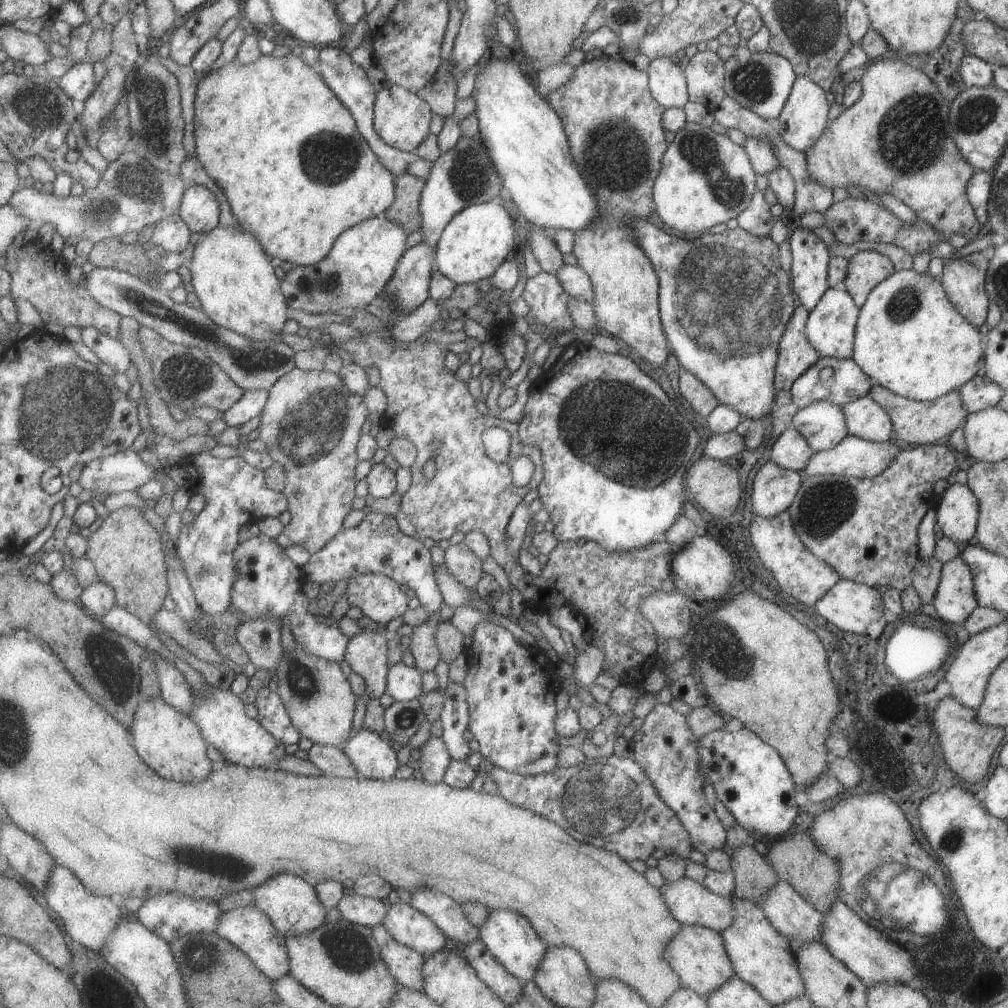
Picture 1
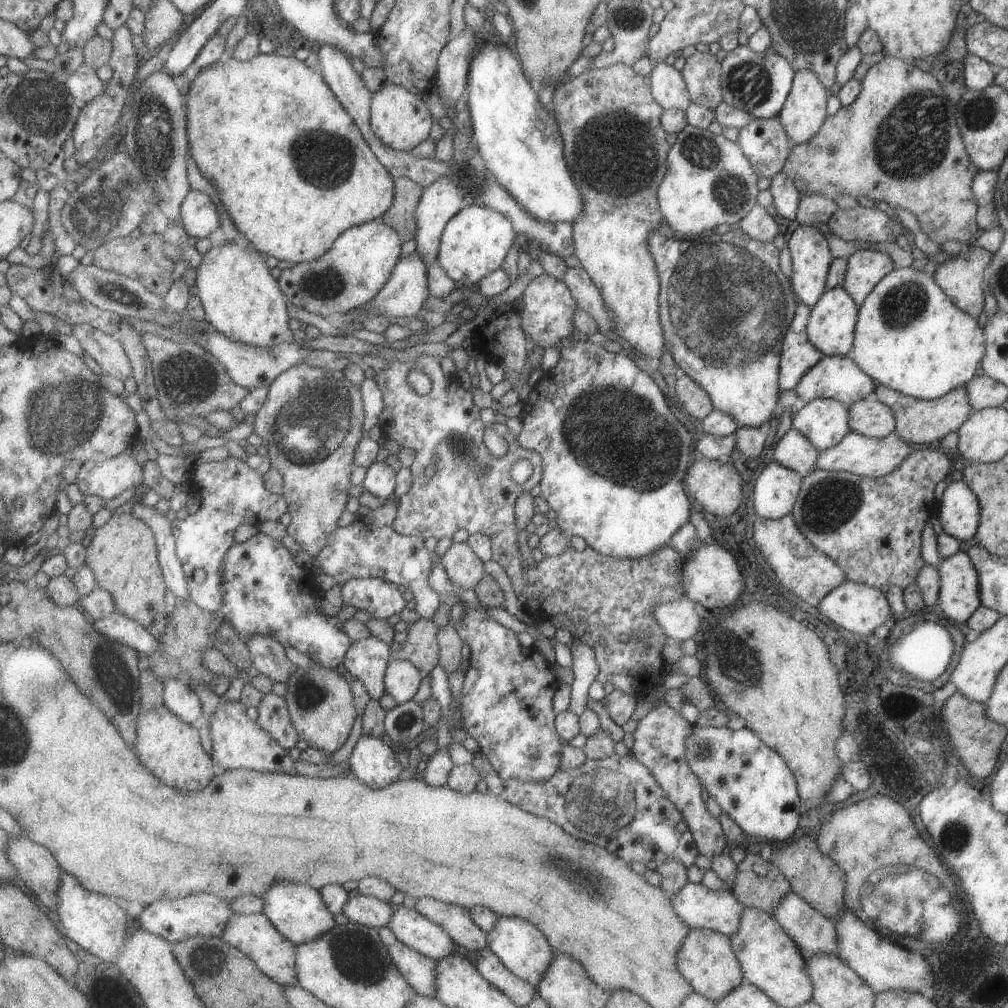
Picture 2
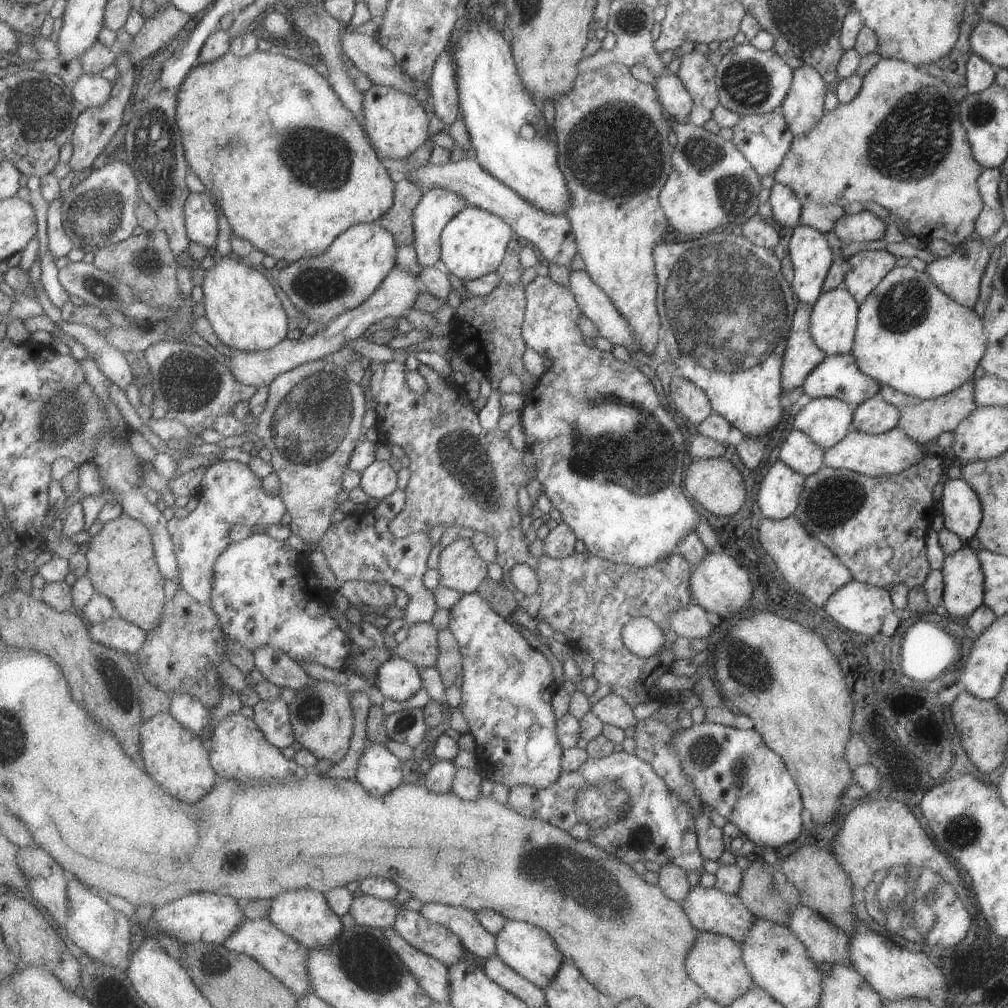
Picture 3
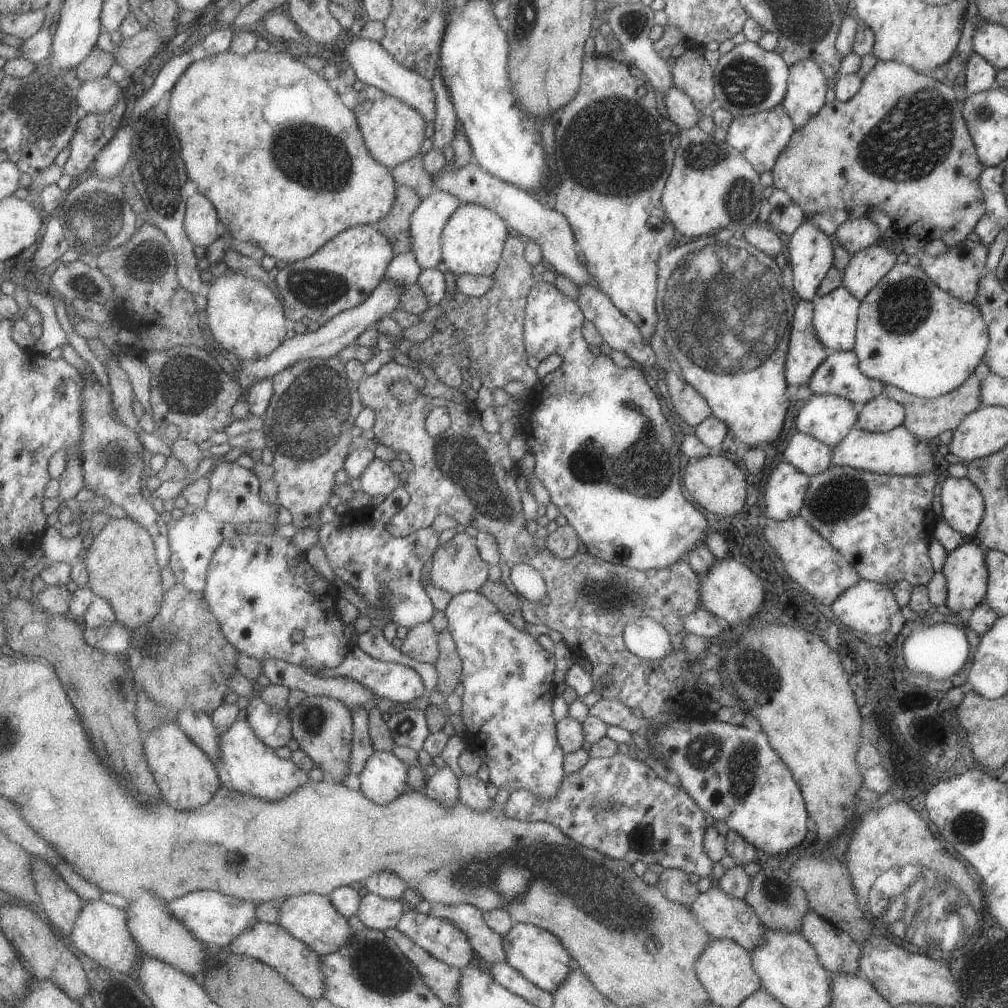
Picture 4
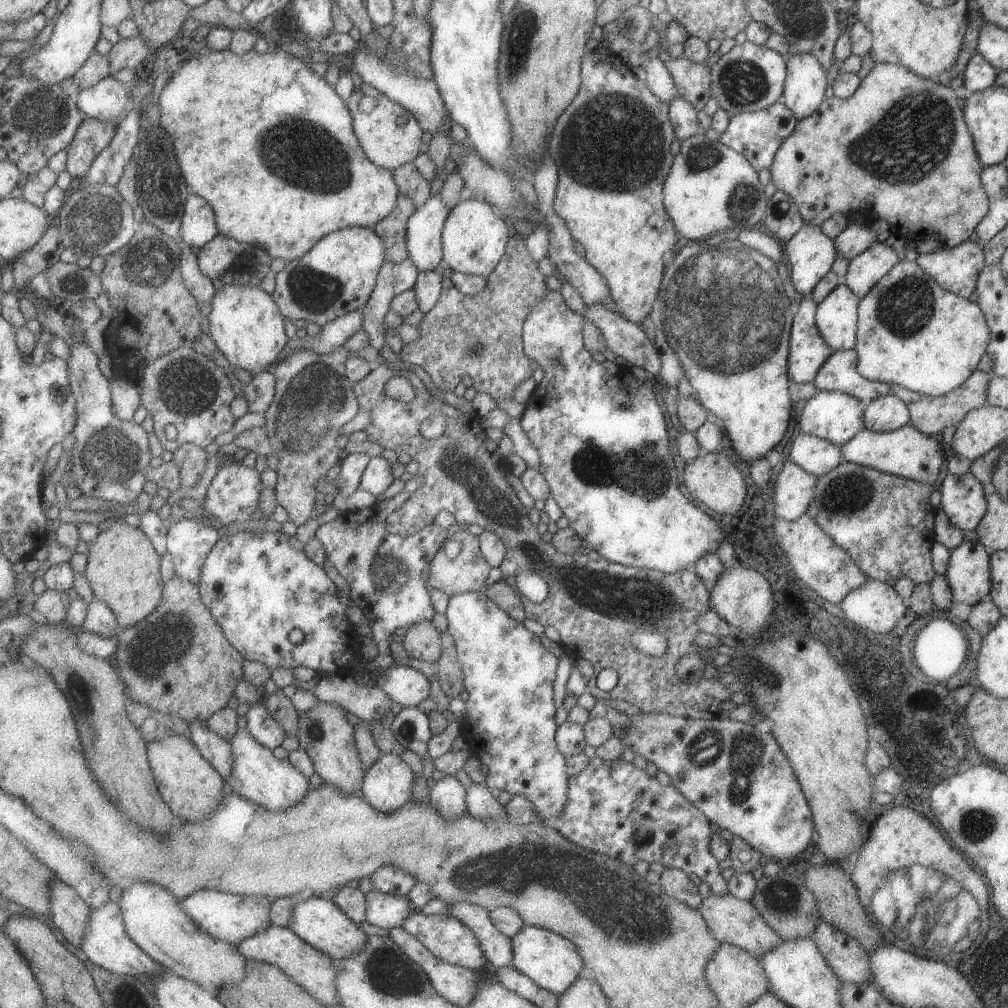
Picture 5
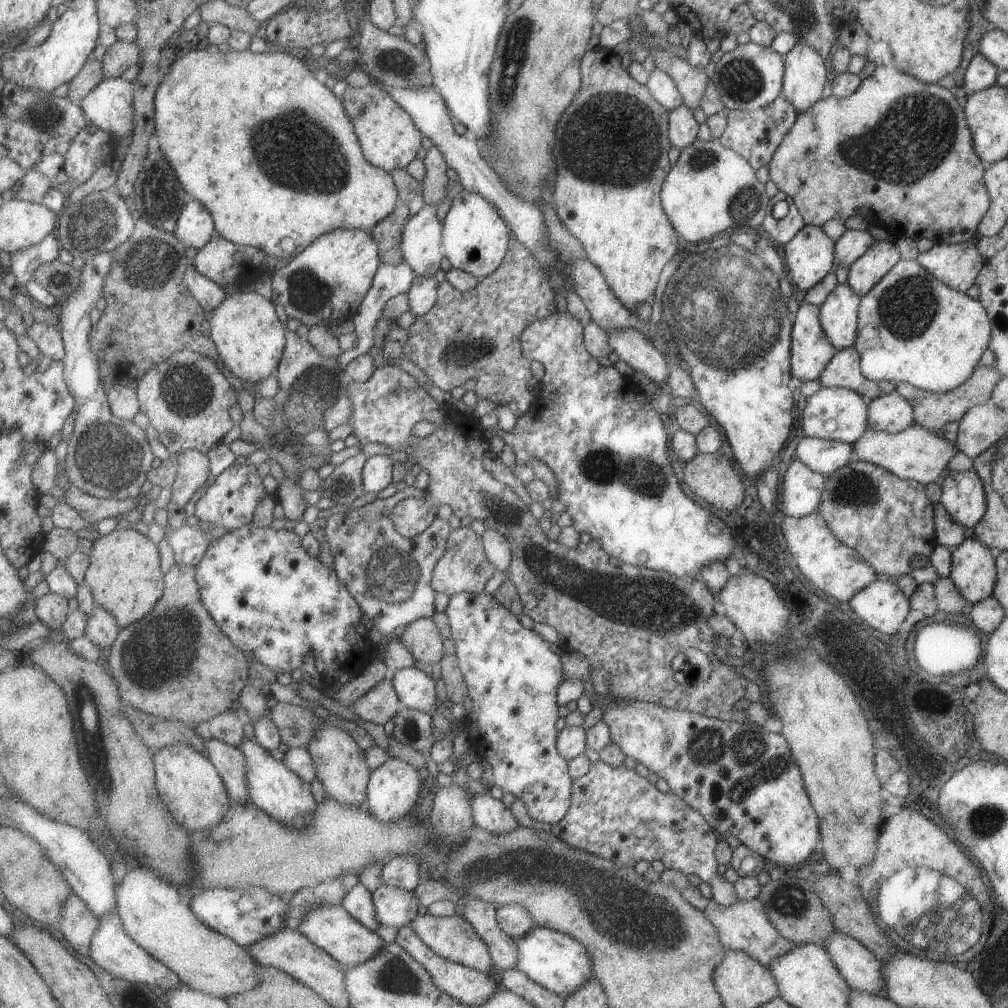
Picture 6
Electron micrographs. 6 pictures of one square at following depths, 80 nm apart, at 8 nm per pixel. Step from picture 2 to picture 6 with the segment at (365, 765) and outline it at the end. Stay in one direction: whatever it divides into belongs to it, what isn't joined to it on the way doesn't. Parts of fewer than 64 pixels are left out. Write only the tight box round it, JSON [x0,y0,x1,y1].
[366,757,424,823]

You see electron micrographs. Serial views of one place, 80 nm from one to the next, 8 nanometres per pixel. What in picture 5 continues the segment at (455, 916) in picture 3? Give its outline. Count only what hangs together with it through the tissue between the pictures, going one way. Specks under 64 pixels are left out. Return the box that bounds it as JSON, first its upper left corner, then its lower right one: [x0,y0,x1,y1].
[447,901,514,967]

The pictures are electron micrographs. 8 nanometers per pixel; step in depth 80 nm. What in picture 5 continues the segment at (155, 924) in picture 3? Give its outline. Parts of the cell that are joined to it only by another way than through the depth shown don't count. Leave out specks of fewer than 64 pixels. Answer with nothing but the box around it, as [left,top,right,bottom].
[181,890,275,945]

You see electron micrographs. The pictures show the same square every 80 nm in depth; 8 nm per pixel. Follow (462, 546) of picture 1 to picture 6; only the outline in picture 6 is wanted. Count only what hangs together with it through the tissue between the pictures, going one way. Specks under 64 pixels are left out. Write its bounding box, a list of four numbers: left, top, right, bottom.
[432,525,497,597]

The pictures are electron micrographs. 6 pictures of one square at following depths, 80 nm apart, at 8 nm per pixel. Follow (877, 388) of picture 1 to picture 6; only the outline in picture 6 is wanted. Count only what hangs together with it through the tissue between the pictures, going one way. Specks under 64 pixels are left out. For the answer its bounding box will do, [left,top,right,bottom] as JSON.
[895,364,1002,433]

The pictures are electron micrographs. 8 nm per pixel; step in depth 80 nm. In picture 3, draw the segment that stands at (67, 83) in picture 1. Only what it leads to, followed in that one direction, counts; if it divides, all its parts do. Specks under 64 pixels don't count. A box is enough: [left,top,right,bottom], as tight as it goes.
[73,73,114,109]

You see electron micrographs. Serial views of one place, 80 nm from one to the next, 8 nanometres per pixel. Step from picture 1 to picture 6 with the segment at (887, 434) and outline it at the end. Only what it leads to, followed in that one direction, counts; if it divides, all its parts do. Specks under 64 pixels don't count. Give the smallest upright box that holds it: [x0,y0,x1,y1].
[868,391,915,433]

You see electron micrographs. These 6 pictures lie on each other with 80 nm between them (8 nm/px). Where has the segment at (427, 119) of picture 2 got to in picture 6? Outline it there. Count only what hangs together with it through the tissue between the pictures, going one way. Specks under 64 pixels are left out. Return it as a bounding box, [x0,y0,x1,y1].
[341,80,424,172]

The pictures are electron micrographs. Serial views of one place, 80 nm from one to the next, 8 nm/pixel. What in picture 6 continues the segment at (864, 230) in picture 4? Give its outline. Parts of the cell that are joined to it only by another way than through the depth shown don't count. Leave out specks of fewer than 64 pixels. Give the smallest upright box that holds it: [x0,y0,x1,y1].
[831,230,873,271]

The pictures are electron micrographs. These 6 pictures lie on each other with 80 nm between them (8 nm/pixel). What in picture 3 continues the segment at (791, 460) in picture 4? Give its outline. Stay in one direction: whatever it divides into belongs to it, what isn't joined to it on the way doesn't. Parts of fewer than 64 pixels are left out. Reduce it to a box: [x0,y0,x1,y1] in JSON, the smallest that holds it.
[778,429,824,477]

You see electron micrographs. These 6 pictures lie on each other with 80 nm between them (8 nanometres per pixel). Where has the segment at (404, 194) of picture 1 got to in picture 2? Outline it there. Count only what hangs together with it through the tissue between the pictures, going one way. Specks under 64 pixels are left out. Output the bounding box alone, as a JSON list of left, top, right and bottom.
[380,177,425,243]

